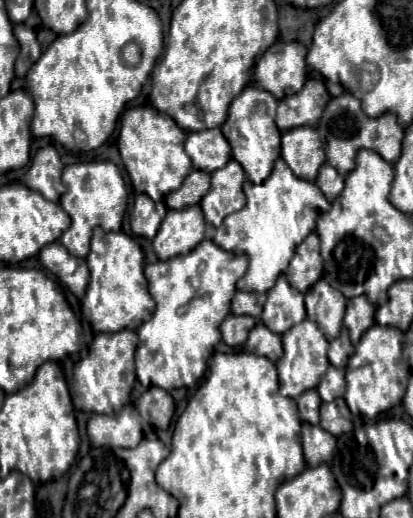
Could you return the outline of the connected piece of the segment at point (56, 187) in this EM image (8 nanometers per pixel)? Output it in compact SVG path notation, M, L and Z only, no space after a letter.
M46 146L36 152L32 166L26 172L26 186L40 192L50 202L58 202L64 194L64 184L60 182L62 162L54 146Z

